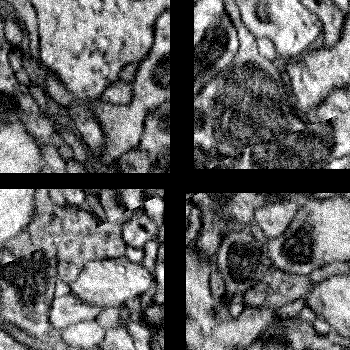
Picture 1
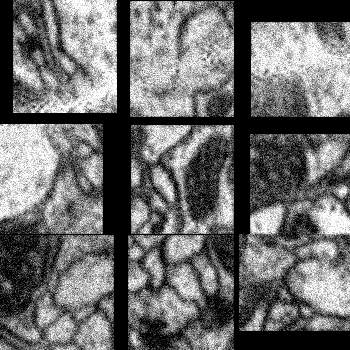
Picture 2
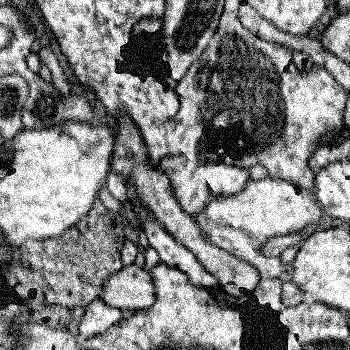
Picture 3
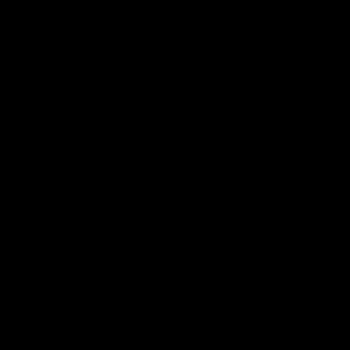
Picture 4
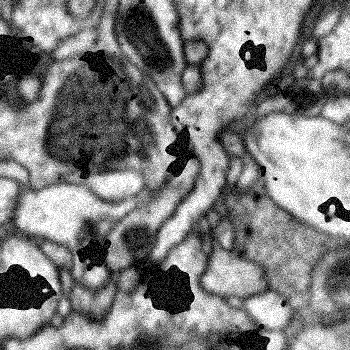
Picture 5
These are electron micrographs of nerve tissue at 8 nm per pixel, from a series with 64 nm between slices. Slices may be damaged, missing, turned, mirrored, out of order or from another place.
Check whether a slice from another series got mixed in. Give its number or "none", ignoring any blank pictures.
none

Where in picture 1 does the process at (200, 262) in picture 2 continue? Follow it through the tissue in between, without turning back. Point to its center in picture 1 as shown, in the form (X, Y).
(218, 288)

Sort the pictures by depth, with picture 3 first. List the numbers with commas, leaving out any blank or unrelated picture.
3, 5, 1, 2

